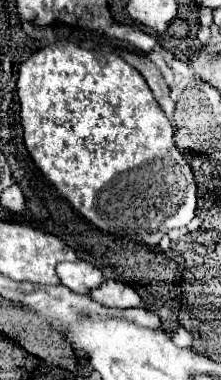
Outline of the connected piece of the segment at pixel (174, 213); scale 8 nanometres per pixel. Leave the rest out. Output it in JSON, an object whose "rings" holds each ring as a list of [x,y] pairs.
{"rings":[[[73,42],[49,44],[45,48],[37,50],[35,54],[31,54],[21,64],[19,78],[17,78],[17,92],[19,92],[19,116],[21,124],[23,124],[23,140],[25,140],[25,146],[31,154],[33,162],[43,172],[43,176],[71,202],[71,206],[77,212],[81,212],[91,224],[95,224],[97,228],[101,228],[109,234],[115,234],[115,236],[131,238],[131,240],[143,242],[143,244],[159,244],[163,234],[167,234],[171,228],[183,228],[195,216],[197,186],[195,186],[195,180],[193,180],[191,166],[187,164],[185,156],[177,150],[177,146],[173,142],[173,126],[167,120],[161,106],[155,102],[155,98],[153,98],[149,86],[145,84],[143,76],[133,66],[129,66],[125,60],[121,60],[117,54],[79,48]]]}

